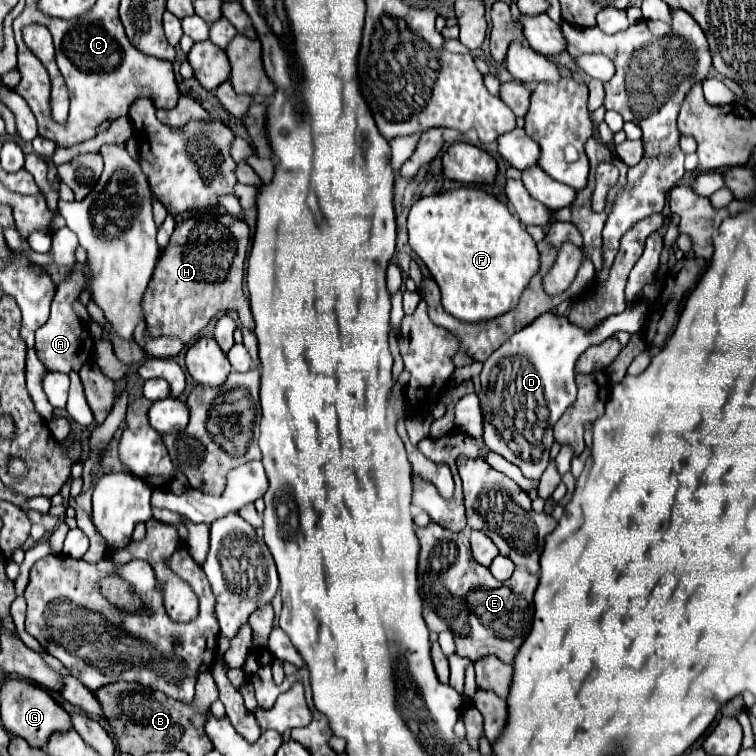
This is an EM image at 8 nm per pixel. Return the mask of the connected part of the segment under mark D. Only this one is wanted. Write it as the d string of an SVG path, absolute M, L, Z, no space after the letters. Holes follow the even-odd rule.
M635 301L635 303L631 303L623 313L619 313L619 315L609 315L605 321L601 321L601 323L597 323L595 327L590 331L585 331L583 327L579 327L579 325L573 325L573 323L569 323L569 319L565 317L565 315L553 315L551 311L549 313L543 313L543 315L539 315L539 319L535 319L531 325L527 325L527 327L523 327L521 331L517 331L515 335L511 335L511 339L507 339L485 363L483 363L483 371L481 371L481 393L479 393L479 399L481 399L481 407L483 407L483 415L485 415L485 433L483 433L483 441L487 443L487 447L491 449L491 451L495 451L495 453L499 453L499 455L503 455L509 463L513 463L513 465L517 465L521 471L523 471L523 475L527 477L527 479L533 479L533 481L539 481L541 479L541 473L547 469L547 463L549 463L549 447L551 447L551 441L553 441L553 437L551 435L543 435L543 423L547 423L545 427L545 431L551 431L551 427L557 423L557 419L565 413L565 409L569 407L569 405L573 405L573 401L575 401L575 397L577 397L577 387L575 387L575 371L573 371L573 365L575 365L575 361L579 359L579 355L585 351L585 349L589 349L591 345L599 345L599 343L603 343L605 339L611 337L613 333L617 333L617 331L627 331L627 333L637 333L641 327L643 327L643 319L645 319L645 311L647 311L647 305L643 303L643 301ZM531 435L543 435L541 439L539 439L539 443L541 443L541 447L543 447L543 451L541 451L541 457L539 459L529 459L529 461L525 461L525 459L521 459L521 455L531 455L531 443L535 443L535 439L531 439Z

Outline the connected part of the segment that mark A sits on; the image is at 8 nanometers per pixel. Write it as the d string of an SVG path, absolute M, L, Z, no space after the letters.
M73 271L69 275L69 279L57 287L55 299L51 303L51 315L49 315L47 323L43 327L39 327L37 333L35 333L35 351L37 351L39 359L47 365L49 371L61 371L61 373L79 371L81 365L91 355L94 342L92 342L90 336L84 340L81 339L83 328L87 331L88 329L79 321L79 317L71 309L71 303L79 297L79 293L81 293L83 287L85 287L85 275L81 271Z

